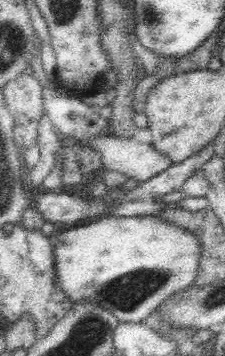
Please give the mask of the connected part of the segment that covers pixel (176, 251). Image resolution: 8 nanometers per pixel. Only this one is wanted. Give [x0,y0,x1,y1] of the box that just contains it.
[48,216,201,323]

